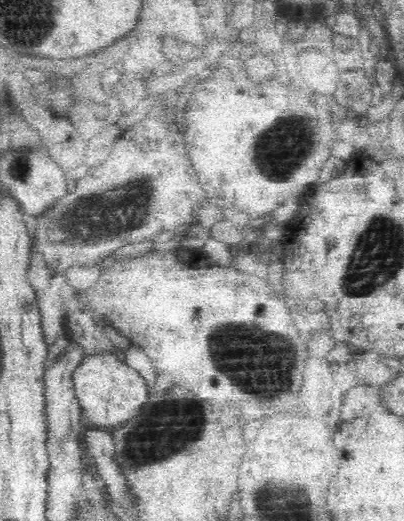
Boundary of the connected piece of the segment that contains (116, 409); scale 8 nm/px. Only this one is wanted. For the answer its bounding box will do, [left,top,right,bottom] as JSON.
[73,352,149,430]

